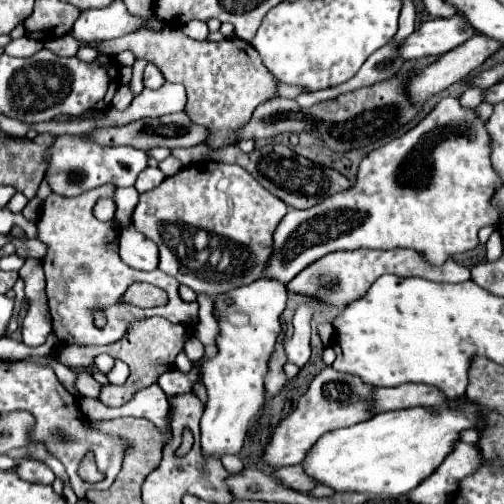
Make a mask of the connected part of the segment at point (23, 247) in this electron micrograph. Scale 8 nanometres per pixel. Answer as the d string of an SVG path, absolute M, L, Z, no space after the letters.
M13 239L13 245L17 247L17 255L19 257L35 257L35 259L43 259L47 255L47 245L41 243L39 239L27 239L25 243L19 239Z

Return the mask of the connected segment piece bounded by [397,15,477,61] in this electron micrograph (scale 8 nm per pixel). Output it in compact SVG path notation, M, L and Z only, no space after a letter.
M461 15L447 17L447 19L429 19L399 43L397 55L403 61L441 55L461 45L463 41L471 39L475 33L477 31Z

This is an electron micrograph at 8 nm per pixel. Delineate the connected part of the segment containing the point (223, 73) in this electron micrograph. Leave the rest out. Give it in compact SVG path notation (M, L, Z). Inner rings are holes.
M167 25L159 33L141 29L141 31L123 35L119 39L101 41L101 43L99 41L87 43L81 39L73 39L71 33L45 43L45 47L49 47L53 53L63 57L77 55L81 45L93 47L105 55L131 51L135 59L145 59L147 63L153 63L167 81L181 83L183 87L189 85L185 113L195 125L201 125L209 131L209 137L205 141L205 147L209 151L219 151L223 147L235 145L239 141L239 129L251 119L253 109L261 101L267 101L269 97L277 97L275 93L277 79L265 69L255 49L241 39L223 39L219 43L195 41L187 37L181 29L169 29Z

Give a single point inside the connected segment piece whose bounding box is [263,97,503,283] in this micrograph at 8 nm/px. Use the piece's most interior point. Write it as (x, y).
(430, 190)

